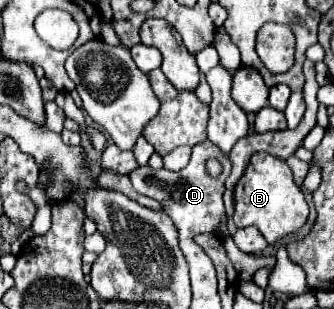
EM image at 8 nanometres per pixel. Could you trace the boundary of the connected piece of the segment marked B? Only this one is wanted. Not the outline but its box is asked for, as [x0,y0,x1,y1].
[235,152,309,244]

